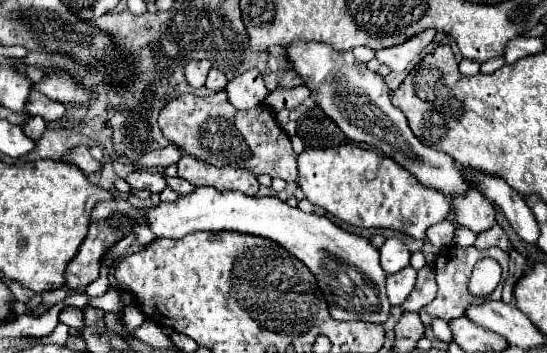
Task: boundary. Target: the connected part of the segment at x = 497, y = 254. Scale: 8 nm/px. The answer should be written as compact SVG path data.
M449 247L445 251L439 253L437 261L435 261L435 277L437 277L437 285L439 285L439 291L437 291L437 297L425 305L421 311L419 311L419 317L423 321L423 325L431 325L431 321L435 317L441 317L443 321L447 319L455 319L455 317L461 317L465 315L465 307L469 307L469 303L477 303L477 297L469 293L469 277L471 277L471 271L475 267L477 261L485 259L485 257L491 257L495 261L499 261L501 269L503 269L503 279L499 281L497 289L489 295L489 299L501 299L501 289L503 289L503 281L507 277L507 263L509 263L509 253L503 251L503 249L497 249L497 247L489 247L489 249L475 249L475 247L467 247L467 249L457 249L457 247Z

